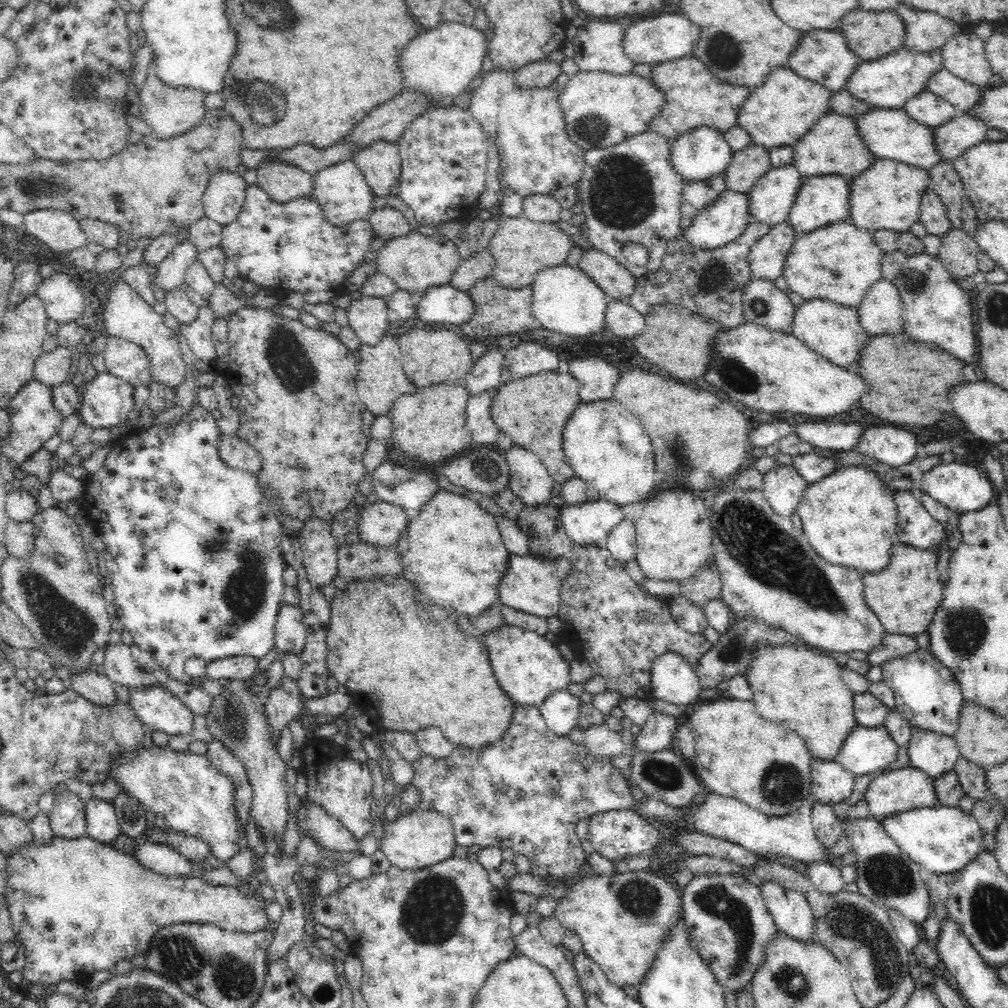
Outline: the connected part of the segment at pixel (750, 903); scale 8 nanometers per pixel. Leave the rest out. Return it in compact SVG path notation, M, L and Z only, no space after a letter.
M696 875L680 892L680 896L680 918L691 929L691 946L697 948L716 980L729 992L740 992L742 988L751 990L751 978L766 958L766 944L770 944L780 932L763 903L761 889L740 875Z

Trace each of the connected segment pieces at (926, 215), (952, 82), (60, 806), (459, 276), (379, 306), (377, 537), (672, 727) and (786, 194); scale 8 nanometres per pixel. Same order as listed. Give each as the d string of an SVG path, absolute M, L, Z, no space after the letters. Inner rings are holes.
M932 189L925 190L919 203L919 220L929 234L937 234L942 237L953 228L947 217L946 205Z
M944 68L934 72L925 82L925 90L954 105L958 115L967 113L980 102L982 89L983 87L970 84Z
M61 788L55 794L49 823L55 836L77 839L86 836L85 802L78 794Z
M483 249L475 255L471 254L458 265L449 284L456 290L467 291L478 280L490 277L494 265L495 258L486 249Z
M362 296L345 304L349 327L361 344L376 345L388 329L388 307L385 298Z
M380 500L369 503L358 520L359 540L378 548L395 547L409 520L406 512L394 504Z
M653 711L644 726L635 730L634 748L631 752L660 752L671 748L670 743L680 726L673 716Z
M792 164L770 168L746 194L750 221L771 226L786 221L800 188L801 178L802 174Z

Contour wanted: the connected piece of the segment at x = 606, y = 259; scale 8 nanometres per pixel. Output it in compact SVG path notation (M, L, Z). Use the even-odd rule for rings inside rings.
M583 251L578 268L592 278L612 301L627 301L634 292L637 277L602 251Z

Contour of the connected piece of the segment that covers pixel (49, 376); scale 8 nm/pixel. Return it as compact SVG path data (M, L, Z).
M63 346L56 347L48 354L42 353L40 358L36 359L33 378L50 388L62 384L71 378L68 370L75 356L74 349Z

